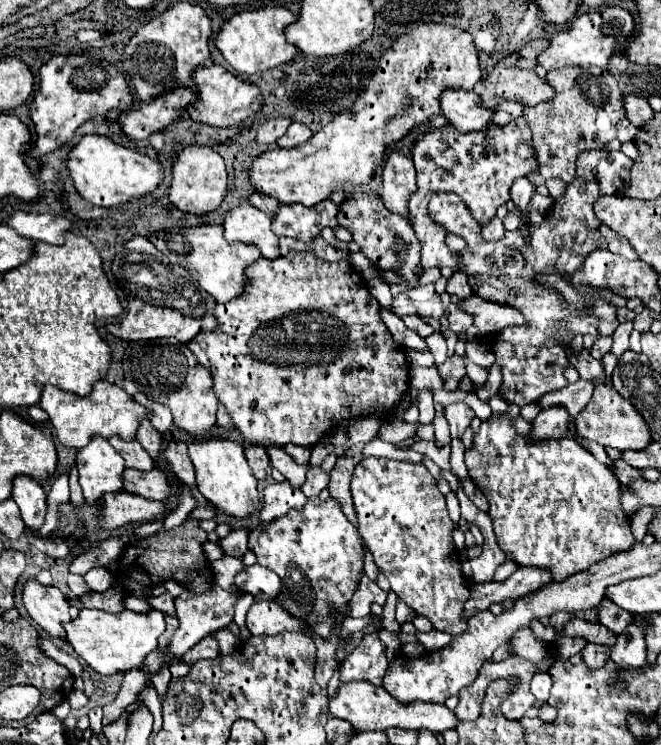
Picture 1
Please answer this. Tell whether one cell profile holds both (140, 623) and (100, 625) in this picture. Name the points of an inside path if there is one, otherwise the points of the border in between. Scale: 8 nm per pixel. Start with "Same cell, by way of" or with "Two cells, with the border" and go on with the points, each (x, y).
Same cell, by way of (120, 626)

